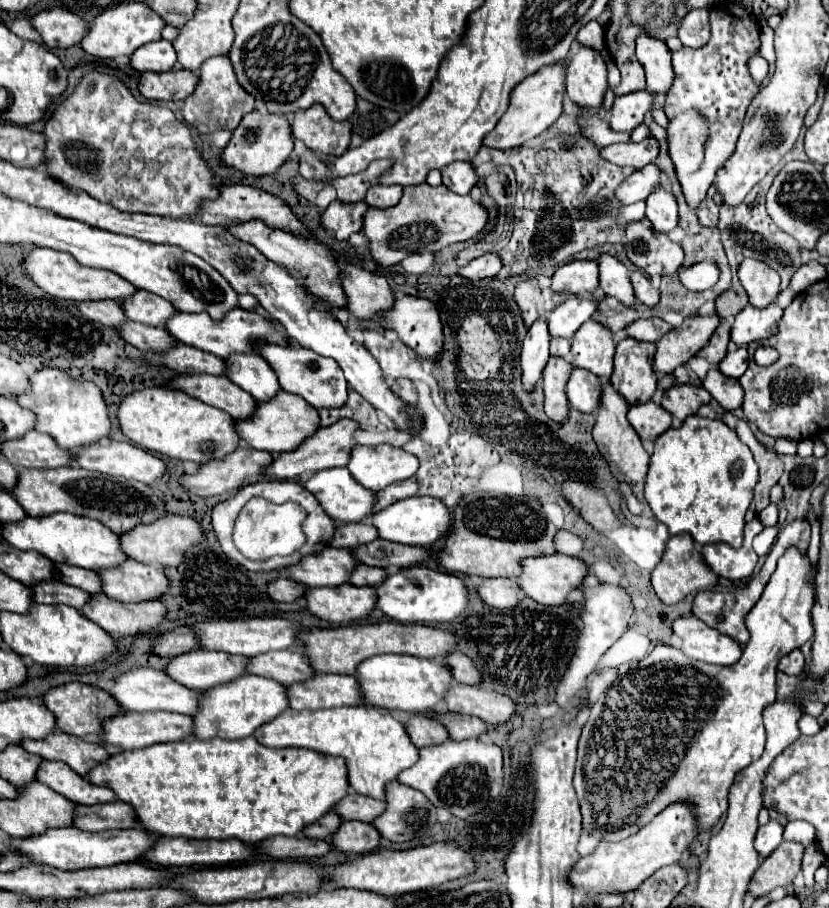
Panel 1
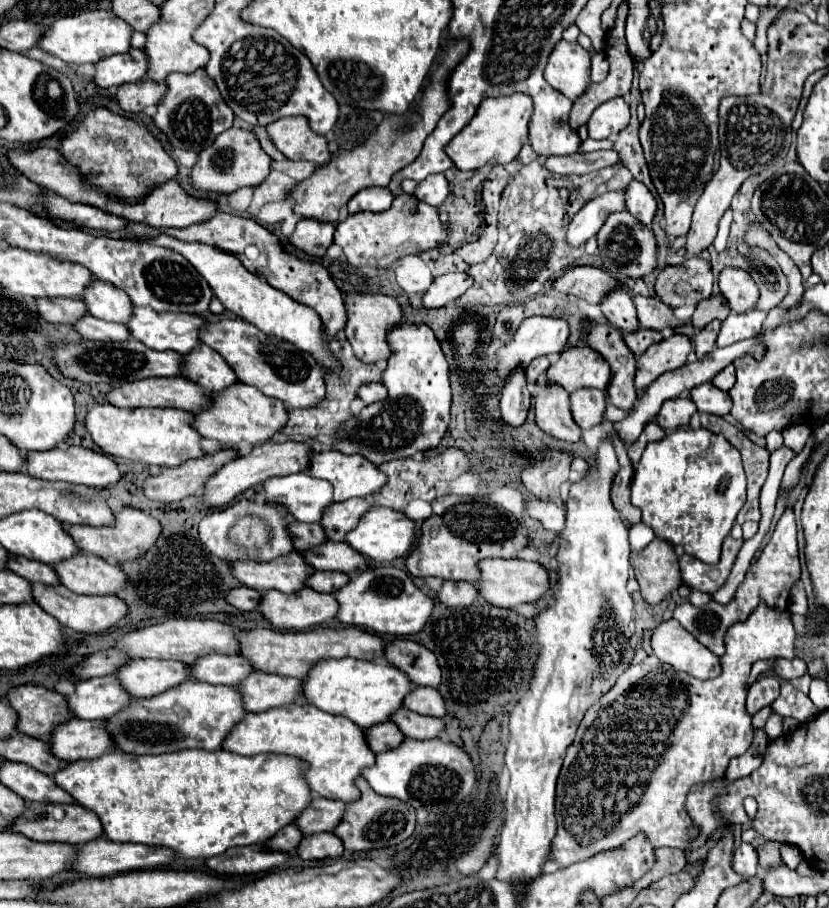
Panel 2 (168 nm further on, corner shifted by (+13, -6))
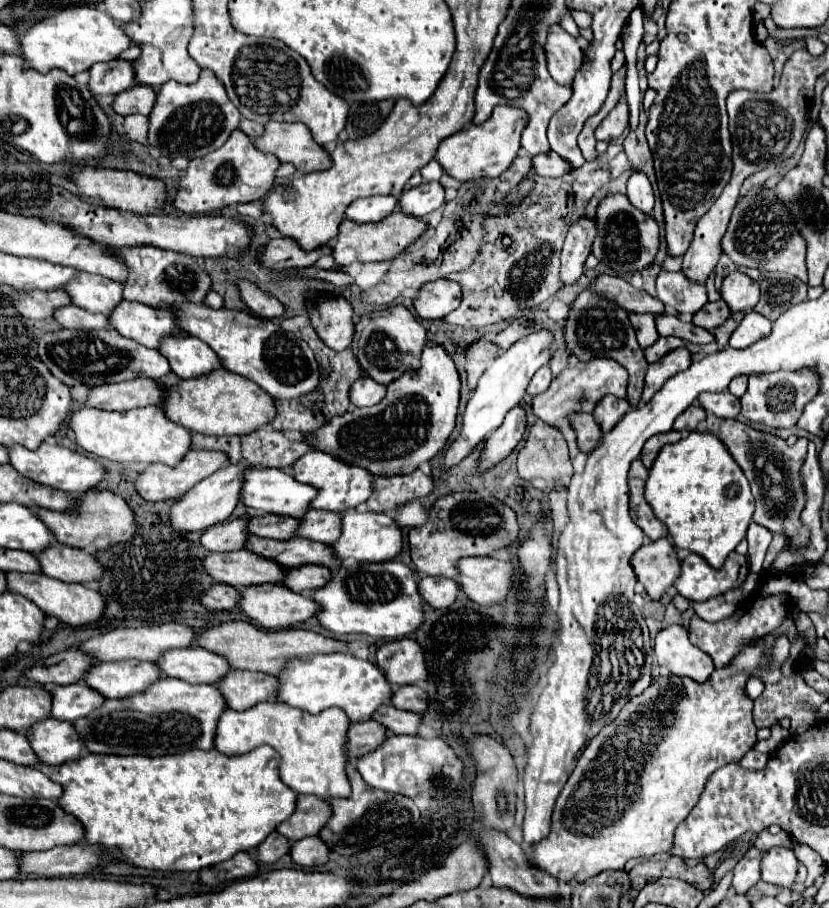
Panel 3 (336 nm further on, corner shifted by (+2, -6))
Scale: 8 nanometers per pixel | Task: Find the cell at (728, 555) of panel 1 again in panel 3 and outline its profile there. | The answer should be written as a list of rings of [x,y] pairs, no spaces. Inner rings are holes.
[[[736,552],[728,556],[722,570],[708,566],[698,554],[688,554],[682,560],[682,574],[674,582],[674,588],[690,602],[704,602],[742,586],[748,572],[748,560]]]

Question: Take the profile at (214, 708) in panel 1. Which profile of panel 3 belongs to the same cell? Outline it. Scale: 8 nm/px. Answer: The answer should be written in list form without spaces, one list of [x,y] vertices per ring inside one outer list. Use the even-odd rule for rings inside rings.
[[[160,678],[144,692],[120,700],[106,700],[92,714],[72,722],[72,726],[92,754],[162,756],[194,748],[212,750],[216,722],[224,710],[226,702],[212,684],[188,684],[180,678]]]

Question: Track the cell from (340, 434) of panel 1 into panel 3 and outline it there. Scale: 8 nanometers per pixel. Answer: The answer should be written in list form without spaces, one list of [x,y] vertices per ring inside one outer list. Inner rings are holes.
[[[230,464],[228,468],[222,468],[214,472],[210,478],[198,482],[192,486],[180,500],[176,500],[170,508],[170,526],[176,532],[202,532],[214,524],[220,524],[228,520],[232,510],[238,504],[240,490],[242,490],[242,474],[248,466],[242,464]]]

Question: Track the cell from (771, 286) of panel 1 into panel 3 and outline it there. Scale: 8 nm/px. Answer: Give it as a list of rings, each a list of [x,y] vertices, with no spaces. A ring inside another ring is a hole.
[[[730,272],[722,282],[720,296],[732,312],[750,312],[760,298],[760,286],[742,272]]]

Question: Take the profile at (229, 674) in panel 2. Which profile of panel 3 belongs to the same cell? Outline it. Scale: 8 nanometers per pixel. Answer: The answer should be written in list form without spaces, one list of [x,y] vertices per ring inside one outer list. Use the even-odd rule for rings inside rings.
[[[174,648],[162,652],[162,656],[154,662],[154,666],[170,678],[180,678],[190,684],[216,684],[228,670],[228,662],[224,658],[200,648]]]

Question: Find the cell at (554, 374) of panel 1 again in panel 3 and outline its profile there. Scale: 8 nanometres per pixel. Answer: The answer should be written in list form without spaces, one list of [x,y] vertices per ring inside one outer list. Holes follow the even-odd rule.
[[[576,414],[576,418],[572,418],[572,426],[578,434],[578,448],[584,454],[590,454],[600,444],[600,438],[602,438],[602,430],[596,424],[594,416],[592,414]]]

